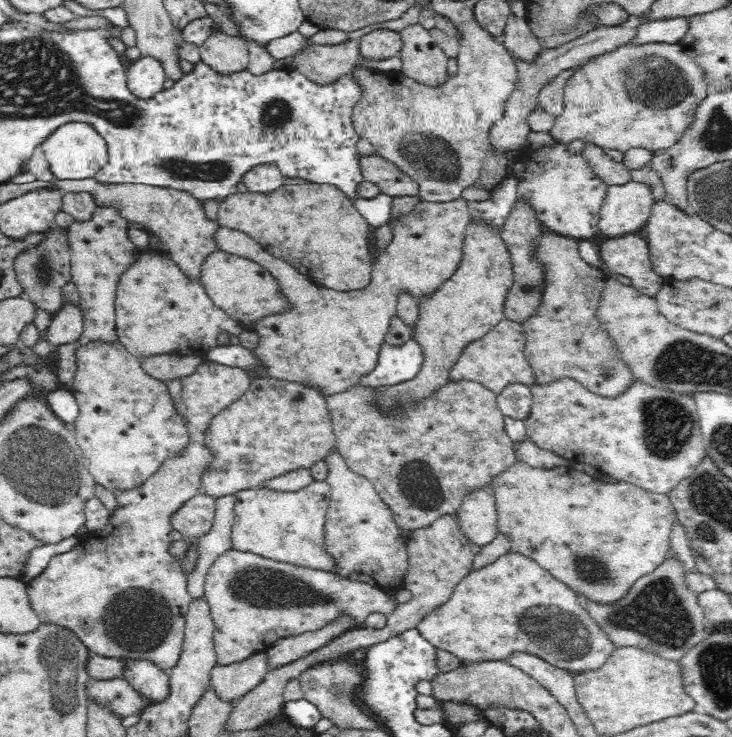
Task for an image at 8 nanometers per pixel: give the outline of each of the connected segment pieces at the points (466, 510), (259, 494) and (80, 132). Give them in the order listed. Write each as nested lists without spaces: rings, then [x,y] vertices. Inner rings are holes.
[[[489,486],[466,497],[454,516],[460,530],[474,545],[484,546],[497,537],[495,500]]]
[[[312,481],[300,492],[279,493],[273,490],[252,488],[242,490],[236,495],[236,510],[233,518],[231,539],[234,550],[251,552],[282,564],[293,564],[303,569],[321,570],[330,574],[342,573],[341,562],[329,551],[328,535],[326,535],[326,514],[330,510],[330,502],[334,493],[325,481]]]
[[[66,122],[55,127],[40,141],[39,144],[45,153],[45,162],[55,175],[56,179],[87,180],[107,166],[108,148],[102,134],[96,130],[94,123]]]

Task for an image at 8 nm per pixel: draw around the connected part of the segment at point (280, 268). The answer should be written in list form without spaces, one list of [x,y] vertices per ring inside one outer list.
[[[458,198],[450,202],[420,201],[414,212],[397,225],[394,240],[382,257],[373,262],[371,281],[366,290],[340,292],[314,285],[310,279],[300,274],[289,263],[275,258],[266,248],[244,231],[216,227],[211,242],[223,252],[245,258],[252,258],[268,269],[281,282],[282,289],[296,301],[293,314],[282,317],[266,318],[258,326],[260,343],[254,353],[268,363],[270,376],[292,382],[312,381],[324,387],[326,395],[341,393],[352,388],[355,380],[366,371],[374,368],[378,349],[385,340],[389,320],[396,315],[396,301],[400,289],[408,289],[418,296],[431,293],[443,280],[446,280],[458,268],[462,258],[462,241],[465,224],[469,217],[469,202]]]

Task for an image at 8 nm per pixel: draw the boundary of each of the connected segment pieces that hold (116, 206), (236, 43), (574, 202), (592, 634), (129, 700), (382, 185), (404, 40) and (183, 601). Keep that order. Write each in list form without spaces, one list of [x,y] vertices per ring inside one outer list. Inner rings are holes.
[[[117,200],[100,203],[92,218],[86,221],[73,220],[68,226],[68,242],[71,248],[71,277],[79,297],[78,306],[83,318],[83,329],[80,338],[56,350],[59,357],[56,364],[56,384],[59,389],[71,392],[78,372],[78,350],[92,342],[102,342],[108,346],[120,344],[120,337],[116,328],[116,296],[119,281],[126,270],[134,267],[140,258],[150,252],[141,250],[128,238],[130,236],[130,222],[126,217],[122,204]]]
[[[217,31],[199,46],[199,57],[216,76],[236,76],[248,68],[246,42],[222,31]]]
[[[567,146],[528,154],[526,182],[517,184],[518,196],[526,196],[536,209],[536,218],[548,229],[575,239],[588,239],[598,231],[599,210],[607,186],[594,178],[582,156],[568,155]]]
[[[508,552],[485,569],[464,576],[450,600],[430,612],[417,628],[430,643],[451,652],[460,661],[510,661],[514,654],[535,654],[556,667],[580,674],[602,669],[617,648],[590,619],[580,596],[566,583],[560,582],[533,560]]]
[[[125,679],[108,682],[93,680],[90,684],[89,698],[92,697],[105,702],[110,709],[123,717],[140,713],[148,706],[144,698]]]
[[[375,154],[360,158],[359,171],[362,181],[373,183],[381,194],[392,199],[420,195],[419,185],[412,178]]]
[[[419,23],[399,32],[402,71],[418,82],[441,83],[447,75],[449,56],[442,50],[430,31]]]
[[[190,442],[184,456],[166,462],[158,474],[138,488],[110,490],[115,505],[109,510],[106,526],[79,538],[68,552],[54,555],[48,566],[26,585],[40,621],[61,623],[76,632],[93,656],[145,661],[164,672],[176,666],[184,640],[185,617],[193,597],[184,565],[172,556],[173,518],[199,493],[199,474],[208,459],[202,443]]]

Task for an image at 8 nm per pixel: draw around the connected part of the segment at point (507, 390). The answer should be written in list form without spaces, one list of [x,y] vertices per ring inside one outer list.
[[[511,382],[496,396],[496,404],[503,416],[520,419],[529,414],[532,394],[528,384]]]

